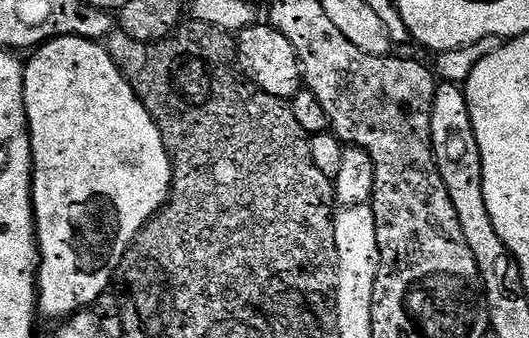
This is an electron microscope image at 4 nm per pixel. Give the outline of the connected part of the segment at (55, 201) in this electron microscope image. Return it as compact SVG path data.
M54 38L50 42L43 42L41 46L37 47L25 59L24 62L24 108L26 109L26 125L30 132L30 163L32 164L33 172L30 173L30 199L34 201L34 232L38 235L38 269L36 271L36 277L38 279L38 307L37 313L42 314L46 318L58 318L57 320L65 320L71 315L76 314L83 308L90 308L94 305L93 302L105 292L106 289L111 289L114 273L118 270L118 265L120 260L128 252L128 248L136 240L138 233L142 231L144 227L150 223L151 218L170 201L170 187L172 185L172 155L167 150L160 131L158 131L158 125L154 122L154 117L145 110L144 104L134 95L133 88L130 87L130 83L127 82L126 78L119 72L116 68L116 64L112 60L112 56L106 50L105 45L99 44L97 42L90 42L86 38Z

